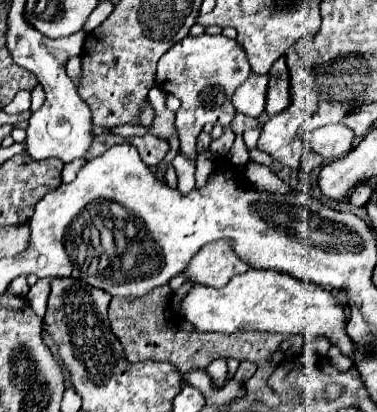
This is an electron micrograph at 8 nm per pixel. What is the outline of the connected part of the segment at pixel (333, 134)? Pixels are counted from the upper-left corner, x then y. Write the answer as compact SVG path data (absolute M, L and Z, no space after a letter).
M343 124L321 126L307 136L307 148L325 160L337 160L353 148L353 132Z

